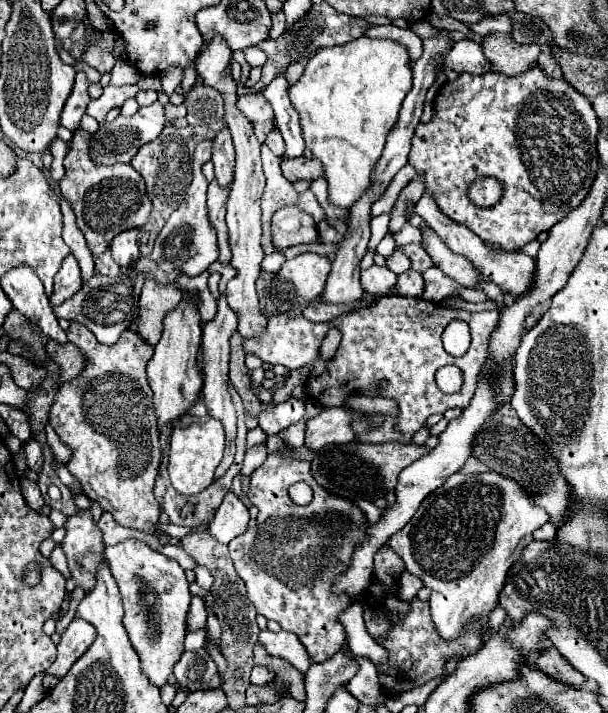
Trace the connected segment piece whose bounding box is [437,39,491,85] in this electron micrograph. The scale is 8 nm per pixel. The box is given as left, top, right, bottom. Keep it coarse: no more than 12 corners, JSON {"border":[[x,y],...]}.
{"border":[[457,41],[441,59],[437,83],[445,83],[443,69],[483,75],[491,63],[481,45]]}

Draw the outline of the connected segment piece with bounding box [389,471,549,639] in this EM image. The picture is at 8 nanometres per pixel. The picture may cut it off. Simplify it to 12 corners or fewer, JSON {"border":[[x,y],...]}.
{"border":[[455,473],[389,539],[455,639],[549,521],[499,473]]}

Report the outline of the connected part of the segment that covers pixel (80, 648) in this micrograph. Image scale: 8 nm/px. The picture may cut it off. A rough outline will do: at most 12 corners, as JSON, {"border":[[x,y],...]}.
{"border":[[75,617],[57,645],[47,669],[63,677],[89,649],[97,631]]}

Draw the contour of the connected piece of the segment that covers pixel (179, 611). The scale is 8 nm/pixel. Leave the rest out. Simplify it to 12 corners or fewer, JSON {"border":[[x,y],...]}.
{"border":[[105,547],[123,625],[153,685],[181,659],[191,593],[177,561]]}

